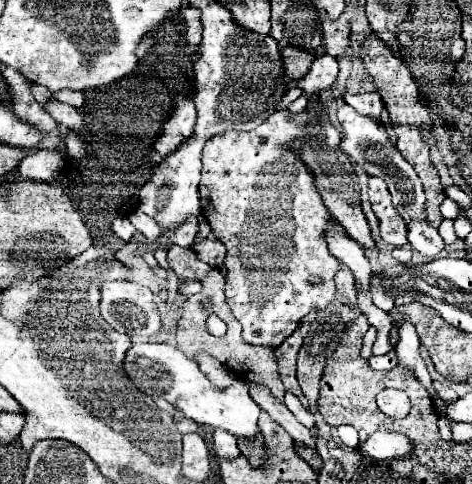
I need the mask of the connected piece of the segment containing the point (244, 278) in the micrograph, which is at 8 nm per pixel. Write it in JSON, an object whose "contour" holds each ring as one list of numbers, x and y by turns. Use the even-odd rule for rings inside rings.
{"contour":[[283,109,273,113,253,131,225,131,211,137,203,147,199,199,213,237,227,247,227,305,243,327,243,339,251,345,281,345,311,309,323,311,337,293,335,273,339,271,341,261,333,259,325,239,331,215,315,187,315,175,309,171,299,151,285,147,289,141,305,137,307,123,307,109,293,115],[253,211,285,211,289,223,293,223,293,247,297,247,297,251,293,251,293,267,281,275,281,283,277,283,273,295,265,295,265,299,253,295,249,271,241,267,241,255,237,255,237,235,245,231,245,219,249,219],[311,277,319,277,321,281,311,283]]}

